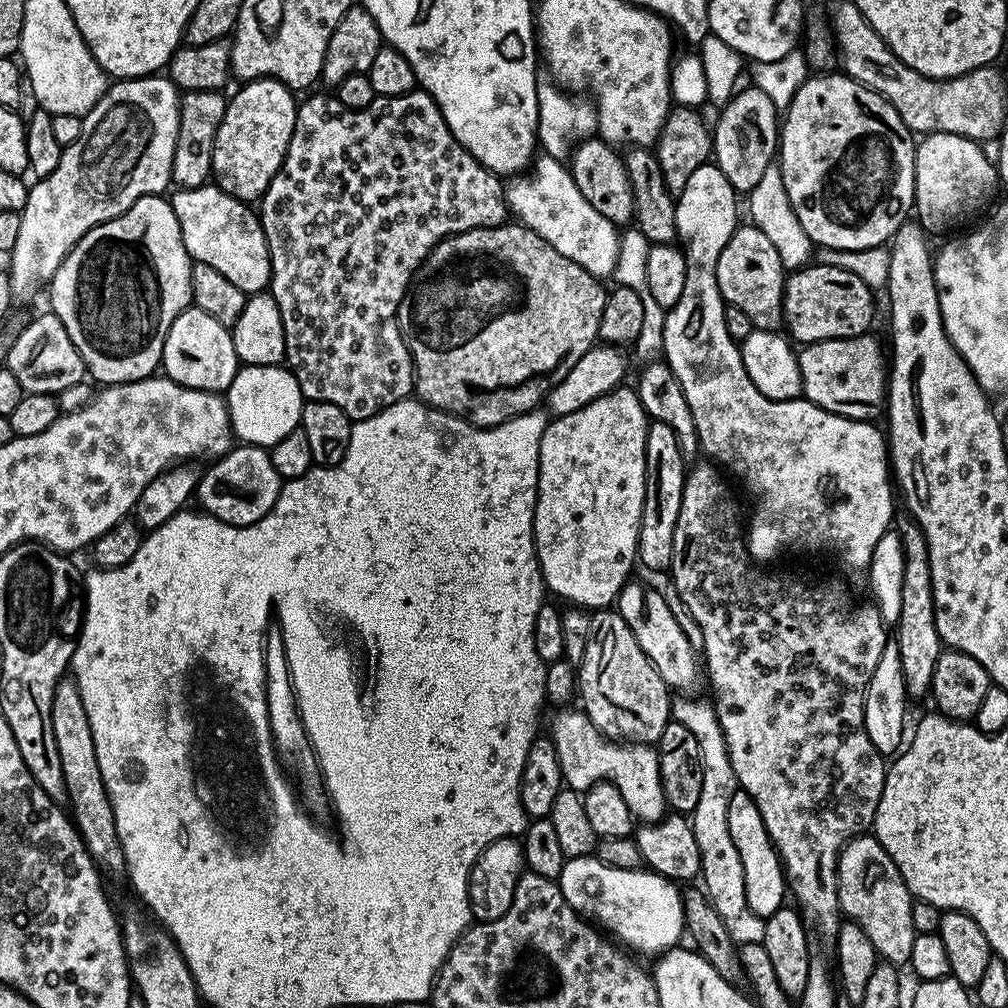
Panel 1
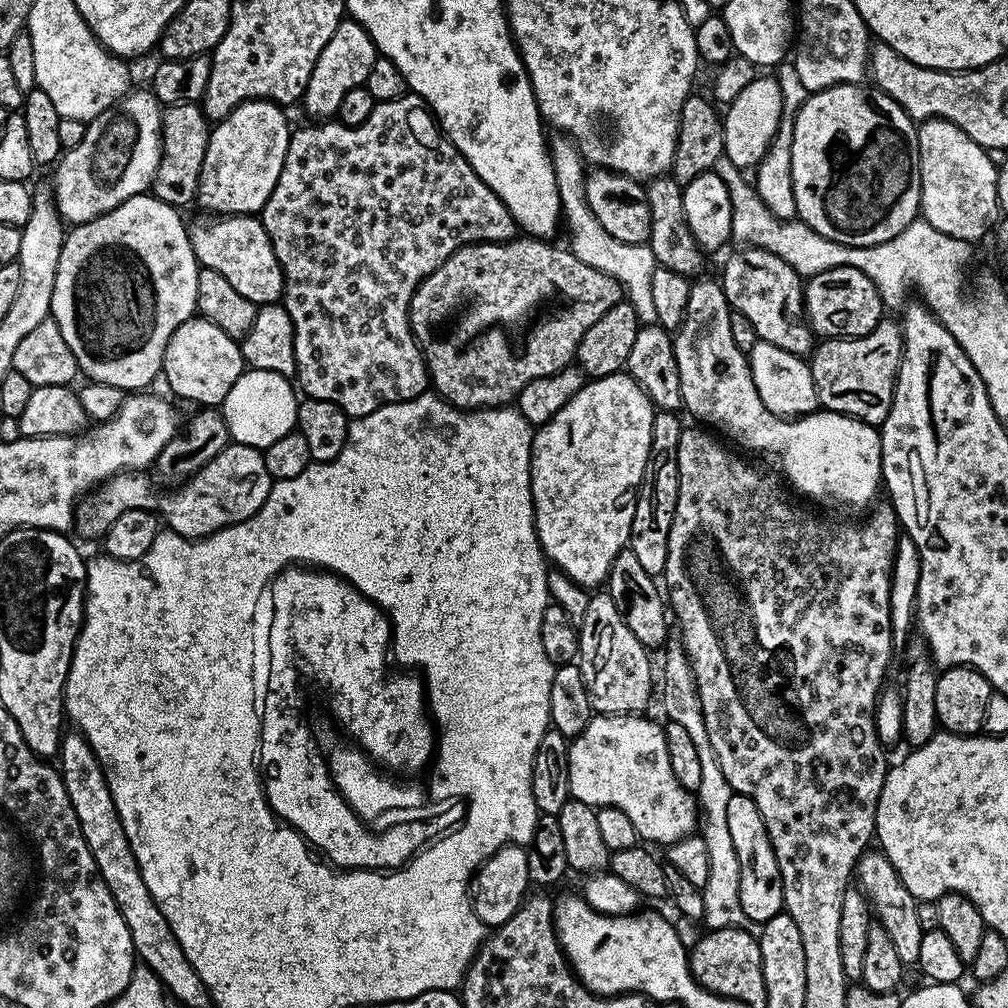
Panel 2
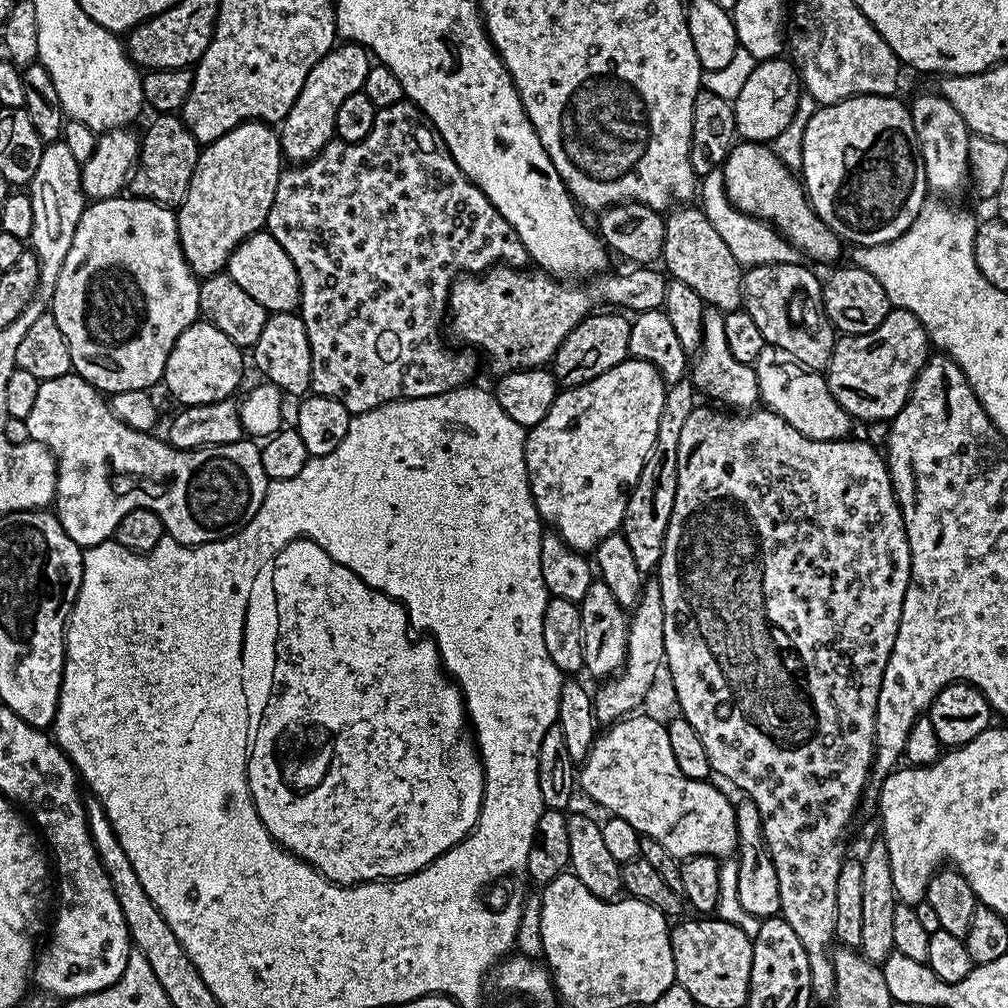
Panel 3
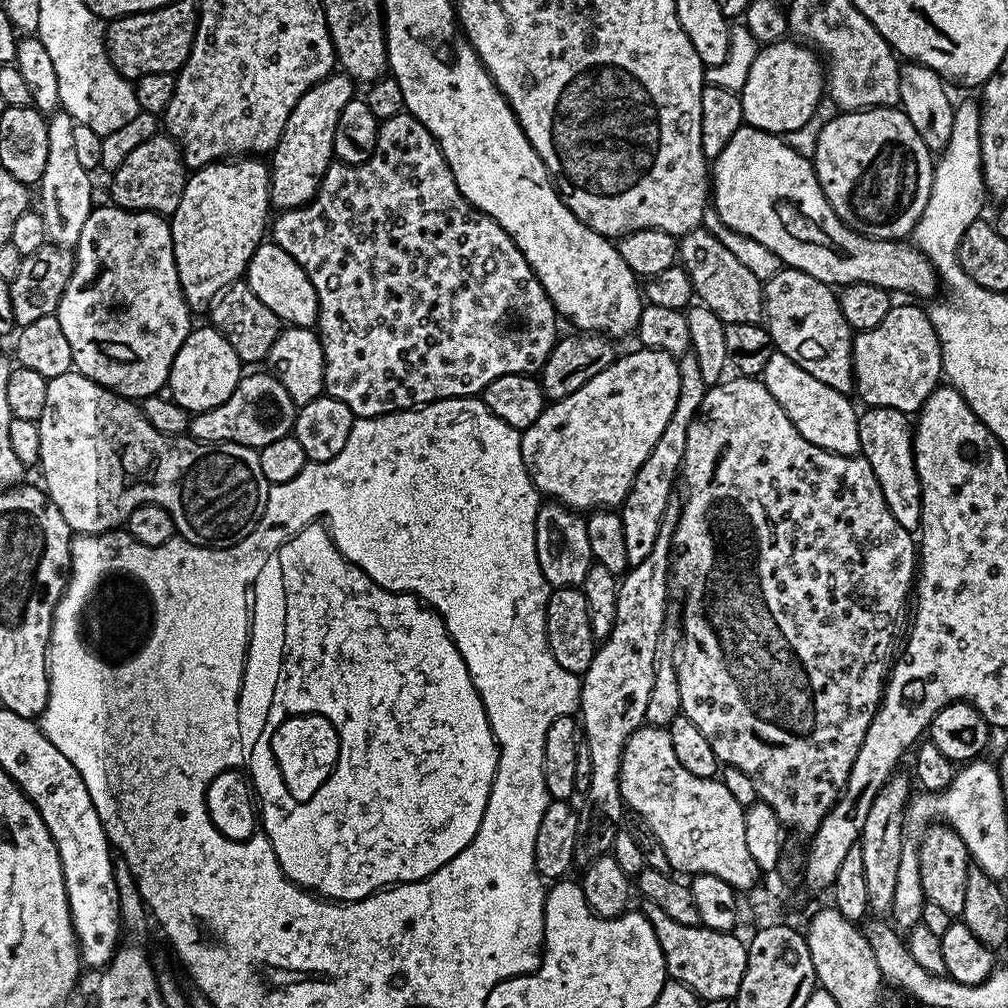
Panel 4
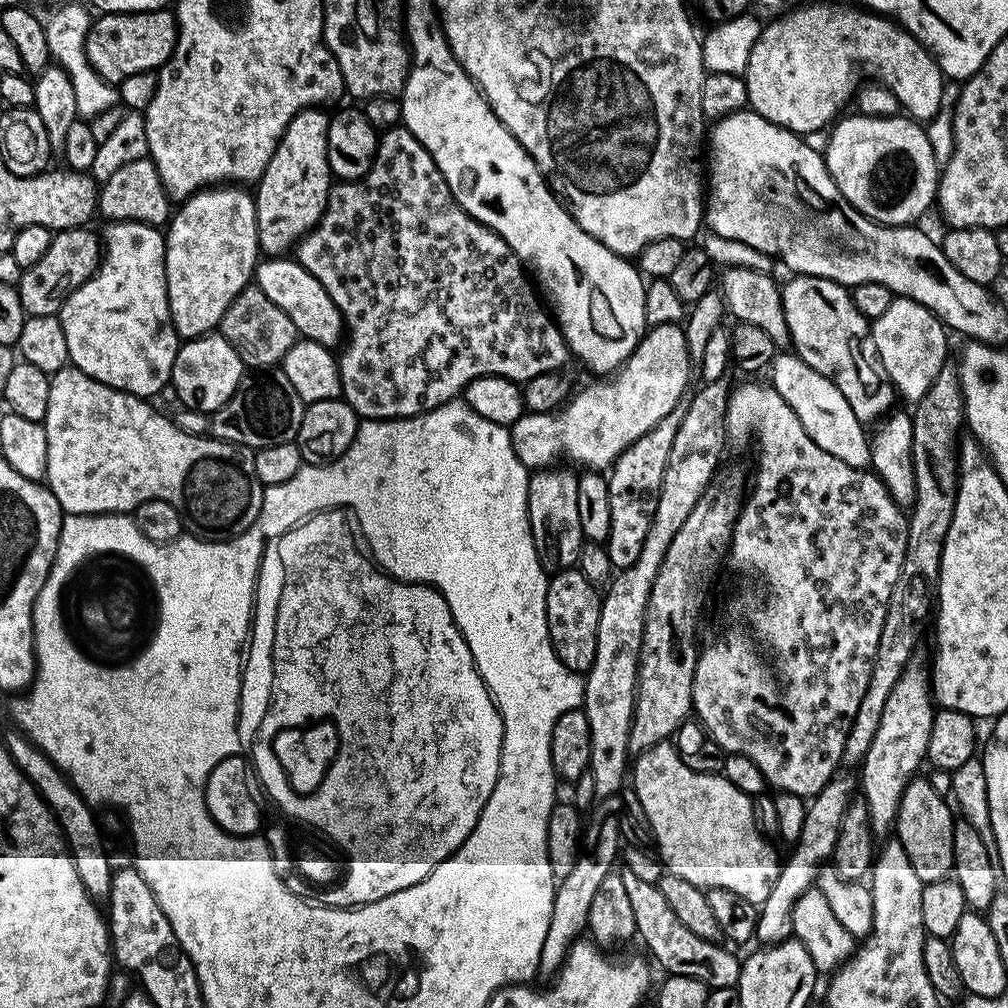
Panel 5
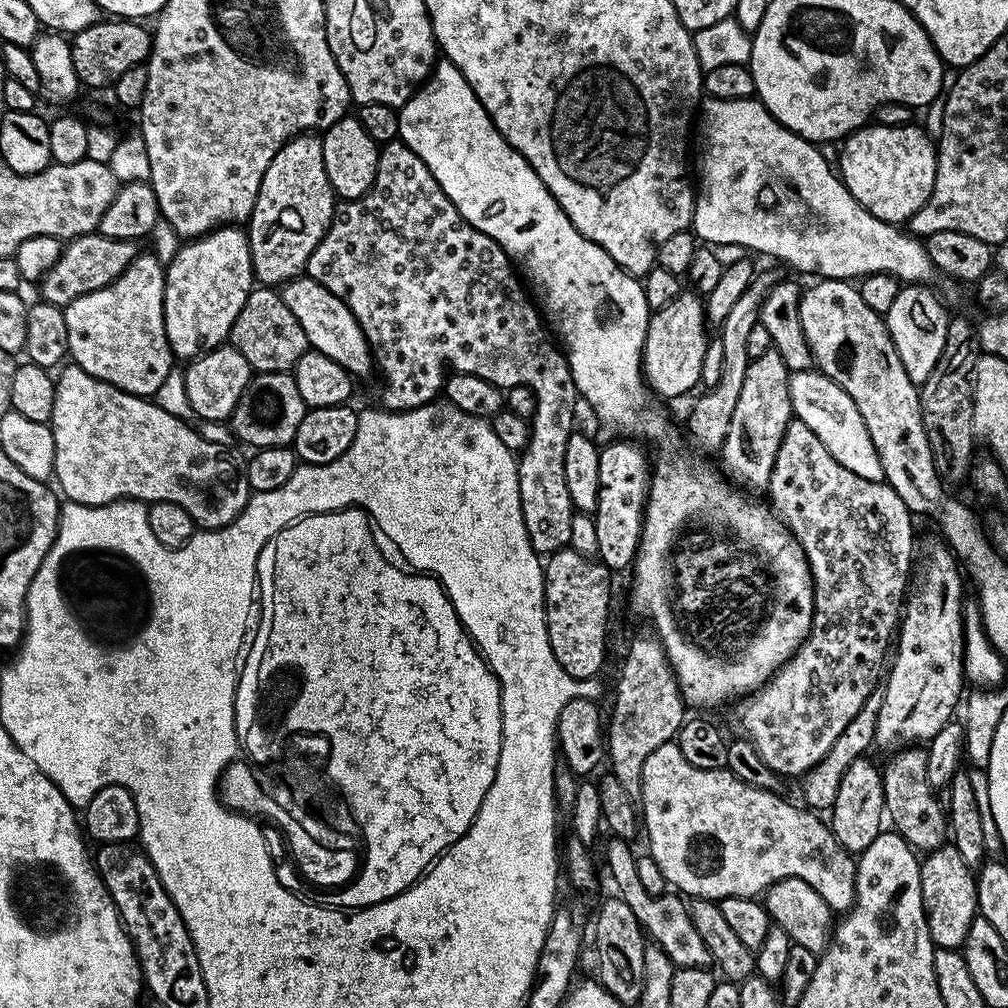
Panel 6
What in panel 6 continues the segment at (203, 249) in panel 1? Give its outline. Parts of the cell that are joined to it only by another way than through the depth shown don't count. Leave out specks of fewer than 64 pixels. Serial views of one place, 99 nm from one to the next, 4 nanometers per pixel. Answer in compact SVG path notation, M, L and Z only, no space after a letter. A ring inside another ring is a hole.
M301 274L283 285L282 295L294 318L302 322L302 330L306 330L306 338L315 351L326 354L326 358L334 358L334 362L338 362L338 366L345 368L354 378L374 372L372 347L368 345L368 338L360 328L360 323L344 305L342 298L330 294L326 286L307 274Z

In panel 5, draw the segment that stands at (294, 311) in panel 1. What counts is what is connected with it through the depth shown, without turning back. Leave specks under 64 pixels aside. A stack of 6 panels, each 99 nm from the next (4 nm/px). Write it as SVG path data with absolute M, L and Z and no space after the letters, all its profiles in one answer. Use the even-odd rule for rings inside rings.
M403 126L389 128L379 137L374 162L362 179L333 183L332 189L328 192L328 205L324 211L324 217L300 241L294 256L300 261L303 268L310 270L310 274L314 274L314 278L318 278L318 282L322 282L322 286L326 286L330 298L344 315L346 325L344 353L339 353L338 356L342 398L307 405L304 409L302 426L294 441L302 454L305 465L332 464L352 445L356 431L361 426L361 421L356 420L356 412L364 420L404 420L407 416L421 416L423 412L429 412L446 402L457 399L467 384L479 376L504 376L508 380L525 382L536 375L559 372L565 367L564 363L570 360L568 345L564 343L564 335L560 333L555 319L546 311L537 289L535 287L532 289L528 285L527 278L524 277L525 265L521 264L519 258L510 250L510 246L497 232L492 232L485 224L478 223L474 217L466 214L460 208L442 170L438 170L434 158L430 158L430 154L426 150L426 146L422 146L422 142L418 142L418 138L414 138L414 134L410 134L410 130Z

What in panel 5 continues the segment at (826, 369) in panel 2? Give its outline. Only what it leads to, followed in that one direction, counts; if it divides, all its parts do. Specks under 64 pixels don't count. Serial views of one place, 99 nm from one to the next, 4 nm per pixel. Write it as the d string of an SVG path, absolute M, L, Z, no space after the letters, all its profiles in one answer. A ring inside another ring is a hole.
M896 296L890 302L890 307L883 312L882 318L871 321L870 341L872 340L873 346L876 347L877 357L875 356L875 359L884 375L892 381L892 387L896 389L901 401L915 402L921 400L926 394L926 390L930 390L934 378L938 378L942 366L949 359L947 335L949 336L949 333L944 324L934 313L926 310L926 306L922 306L905 296Z

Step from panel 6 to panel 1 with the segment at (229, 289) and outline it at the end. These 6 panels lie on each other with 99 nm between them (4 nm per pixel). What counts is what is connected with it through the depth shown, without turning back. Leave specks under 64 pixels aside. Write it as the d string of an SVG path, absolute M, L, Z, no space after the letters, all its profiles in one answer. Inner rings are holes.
M271 78L250 80L241 83L239 87L240 89L228 100L222 126L218 126L218 134L214 138L212 176L216 187L221 188L226 194L245 202L256 202L264 195L274 174L278 174L282 166L284 155L290 146L290 138L294 134L298 100L297 97L292 97L295 96L293 89Z

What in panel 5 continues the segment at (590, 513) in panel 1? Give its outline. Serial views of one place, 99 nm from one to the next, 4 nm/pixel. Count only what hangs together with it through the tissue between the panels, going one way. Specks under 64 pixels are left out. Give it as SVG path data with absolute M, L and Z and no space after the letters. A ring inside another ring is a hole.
M680 324L649 327L628 361L607 378L586 385L559 410L548 413L525 411L518 422L510 426L514 454L518 454L518 462L529 470L549 469L563 461L560 460L563 456L581 464L584 470L611 469L613 462L630 445L658 426L658 422L685 399L691 372L694 372L694 366L688 358L683 327Z

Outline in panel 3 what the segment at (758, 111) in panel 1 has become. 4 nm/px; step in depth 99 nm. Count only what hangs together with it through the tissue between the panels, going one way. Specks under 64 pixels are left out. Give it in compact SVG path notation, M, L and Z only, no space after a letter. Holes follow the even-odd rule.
M791 59L759 61L734 102L737 137L744 142L770 142L778 138L778 134L790 126L790 118L794 118L800 95L802 81Z

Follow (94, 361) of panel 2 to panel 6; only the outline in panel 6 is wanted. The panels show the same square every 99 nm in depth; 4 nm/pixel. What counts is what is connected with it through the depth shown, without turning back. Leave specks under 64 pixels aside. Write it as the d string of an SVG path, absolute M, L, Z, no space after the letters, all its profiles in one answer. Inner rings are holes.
M141 254L110 286L68 304L64 309L68 356L76 359L75 367L124 392L155 397L166 374L174 370L164 325L164 269L154 254Z

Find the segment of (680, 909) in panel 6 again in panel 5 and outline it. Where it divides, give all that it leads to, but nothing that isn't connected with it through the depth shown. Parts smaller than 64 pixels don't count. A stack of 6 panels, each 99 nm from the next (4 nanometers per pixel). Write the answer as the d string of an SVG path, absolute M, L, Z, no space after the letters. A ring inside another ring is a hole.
M625 867L619 869L623 884L630 897L632 909L634 909L634 926L639 943L648 947L647 955L653 961L657 960L670 976L685 976L686 978L698 978L708 989L735 988L740 983L741 957L727 952L715 940L698 938L698 934L690 934L682 922L678 922L674 910L670 910L666 898L662 898L659 887L650 882L642 882L630 870Z

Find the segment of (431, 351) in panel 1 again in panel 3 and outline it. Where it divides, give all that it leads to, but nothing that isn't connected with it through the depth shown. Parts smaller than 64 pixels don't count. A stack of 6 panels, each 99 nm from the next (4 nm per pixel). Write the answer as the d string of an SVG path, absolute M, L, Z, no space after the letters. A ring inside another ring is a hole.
M497 266L489 268L483 274L464 274L452 283L452 290L448 293L446 312L450 317L450 324L452 320L452 328L456 331L457 338L465 340L469 349L480 354L485 352L496 374L547 365L556 348L560 347L563 339L570 334L570 330L574 330L574 326L578 326L578 322L582 322L597 306L611 306L613 309L627 310L632 314L655 308L663 309L669 282L669 277L656 266L636 266L628 270L632 272L616 272L613 276L604 274L599 278L589 279L585 288L575 288L572 285L575 283L565 282L543 270L528 271L511 266Z

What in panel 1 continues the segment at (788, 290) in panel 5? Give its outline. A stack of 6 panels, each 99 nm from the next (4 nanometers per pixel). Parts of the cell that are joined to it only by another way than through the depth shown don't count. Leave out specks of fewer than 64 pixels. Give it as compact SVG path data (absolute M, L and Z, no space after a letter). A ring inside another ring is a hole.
M754 226L737 227L736 232L730 238L730 242L726 242L726 250L722 250L721 256L718 258L718 290L724 295L725 304L733 304L738 306L738 310L746 313L746 318L750 318L753 329L756 330L776 330L781 327L784 319L784 282L786 279L786 269L782 266L782 262L778 258L778 250L774 250L774 246L770 243L770 238L766 238L766 234L762 234L762 230L758 230Z

